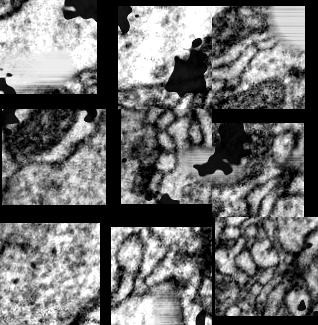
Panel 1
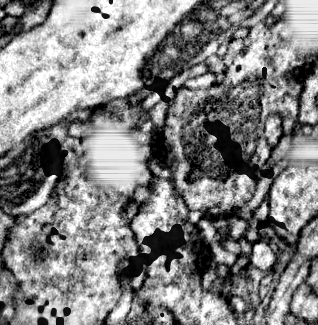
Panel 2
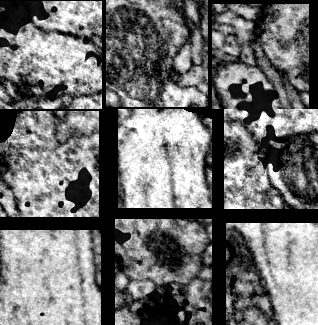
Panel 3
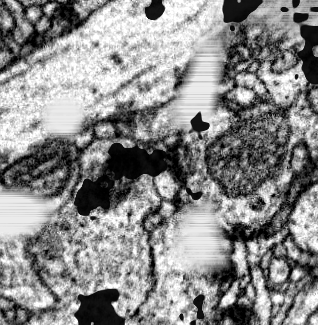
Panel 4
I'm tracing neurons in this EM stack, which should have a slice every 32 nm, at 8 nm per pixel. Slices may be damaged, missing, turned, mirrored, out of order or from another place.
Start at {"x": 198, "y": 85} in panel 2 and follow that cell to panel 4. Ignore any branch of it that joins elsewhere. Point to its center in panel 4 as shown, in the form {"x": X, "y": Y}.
{"x": 242, "y": 97}

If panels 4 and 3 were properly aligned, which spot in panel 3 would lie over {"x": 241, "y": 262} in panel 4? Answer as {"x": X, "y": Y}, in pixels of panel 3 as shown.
{"x": 235, "y": 8}

